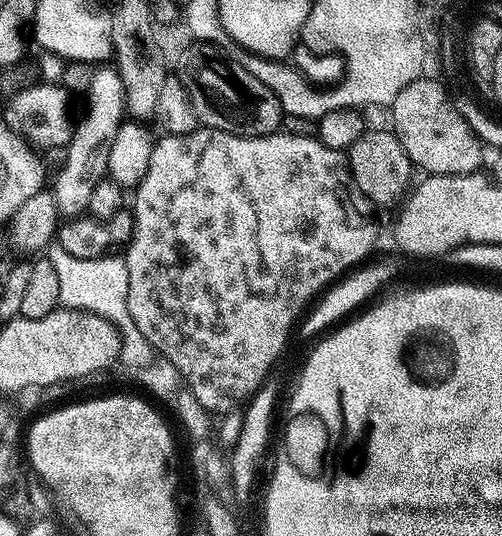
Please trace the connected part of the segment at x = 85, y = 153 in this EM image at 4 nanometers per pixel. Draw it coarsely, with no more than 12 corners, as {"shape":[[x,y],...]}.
{"shape":[[119,69],[94,70],[52,186],[61,215],[81,215],[107,175],[124,122]]}

